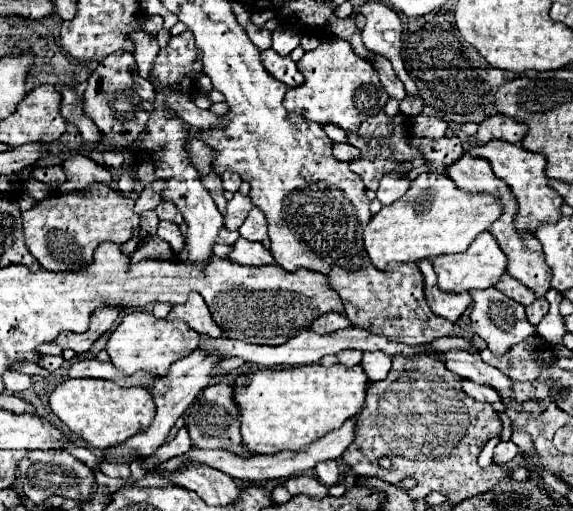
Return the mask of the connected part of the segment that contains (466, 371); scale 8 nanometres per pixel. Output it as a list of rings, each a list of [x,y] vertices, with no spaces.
[[[449,350],[449,352],[441,354],[441,360],[453,374],[473,380],[473,382],[479,382],[479,384],[493,386],[503,400],[511,398],[509,376],[505,376],[501,370],[485,364],[479,354],[471,354],[467,350]]]

